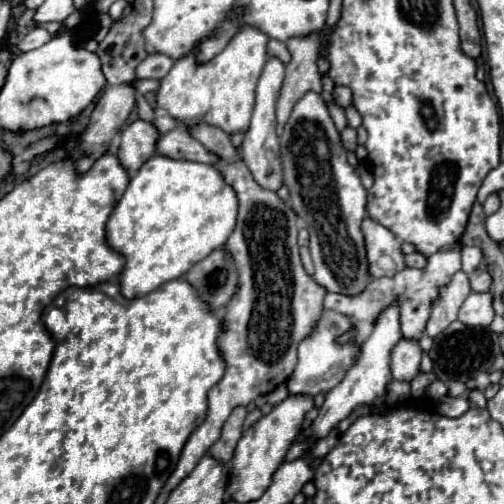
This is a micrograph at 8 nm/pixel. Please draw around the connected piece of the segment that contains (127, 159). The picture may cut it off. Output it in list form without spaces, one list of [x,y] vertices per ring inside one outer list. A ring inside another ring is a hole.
[[[135,121],[131,123],[123,135],[119,145],[119,159],[127,167],[127,171],[133,175],[149,157],[157,153],[157,127],[149,121]]]

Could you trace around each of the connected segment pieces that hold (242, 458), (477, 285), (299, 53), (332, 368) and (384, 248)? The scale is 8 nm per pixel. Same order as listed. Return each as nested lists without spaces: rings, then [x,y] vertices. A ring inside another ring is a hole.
[[[289,395],[281,403],[273,405],[273,409],[267,415],[263,415],[253,427],[249,427],[249,431],[239,439],[233,463],[229,467],[229,491],[235,501],[247,503],[259,499],[265,493],[265,487],[269,487],[269,483],[273,481],[273,471],[277,471],[277,467],[283,463],[285,453],[303,429],[305,415],[313,407],[313,399],[305,399],[305,395]]]
[[[475,269],[475,271],[469,275],[469,279],[471,279],[473,291],[489,291],[489,287],[491,287],[491,283],[493,283],[493,277],[491,277],[489,271],[485,271],[485,269]]]
[[[309,33],[303,37],[293,37],[287,41],[287,49],[291,53],[291,61],[287,63],[283,89],[281,89],[281,95],[277,101],[277,131],[279,131],[279,135],[291,115],[291,109],[295,107],[295,103],[307,91],[321,93],[319,67],[317,67],[319,35]]]
[[[323,311],[321,321],[313,329],[311,337],[303,339],[301,345],[299,345],[299,363],[297,363],[293,375],[287,381],[289,393],[307,393],[307,395],[317,395],[321,391],[327,393],[343,379],[345,371],[349,369],[349,365],[353,363],[353,359],[359,351],[359,345],[357,343],[339,345],[339,343],[335,343],[335,337],[341,335],[349,327],[351,327],[349,317],[339,315],[335,311]]]
[[[367,217],[361,225],[367,245],[367,259],[369,259],[369,273],[379,277],[393,277],[397,271],[403,271],[405,265],[405,253],[401,251],[401,241],[387,229],[381,227],[375,219]],[[381,257],[387,257],[387,269],[381,267]]]

